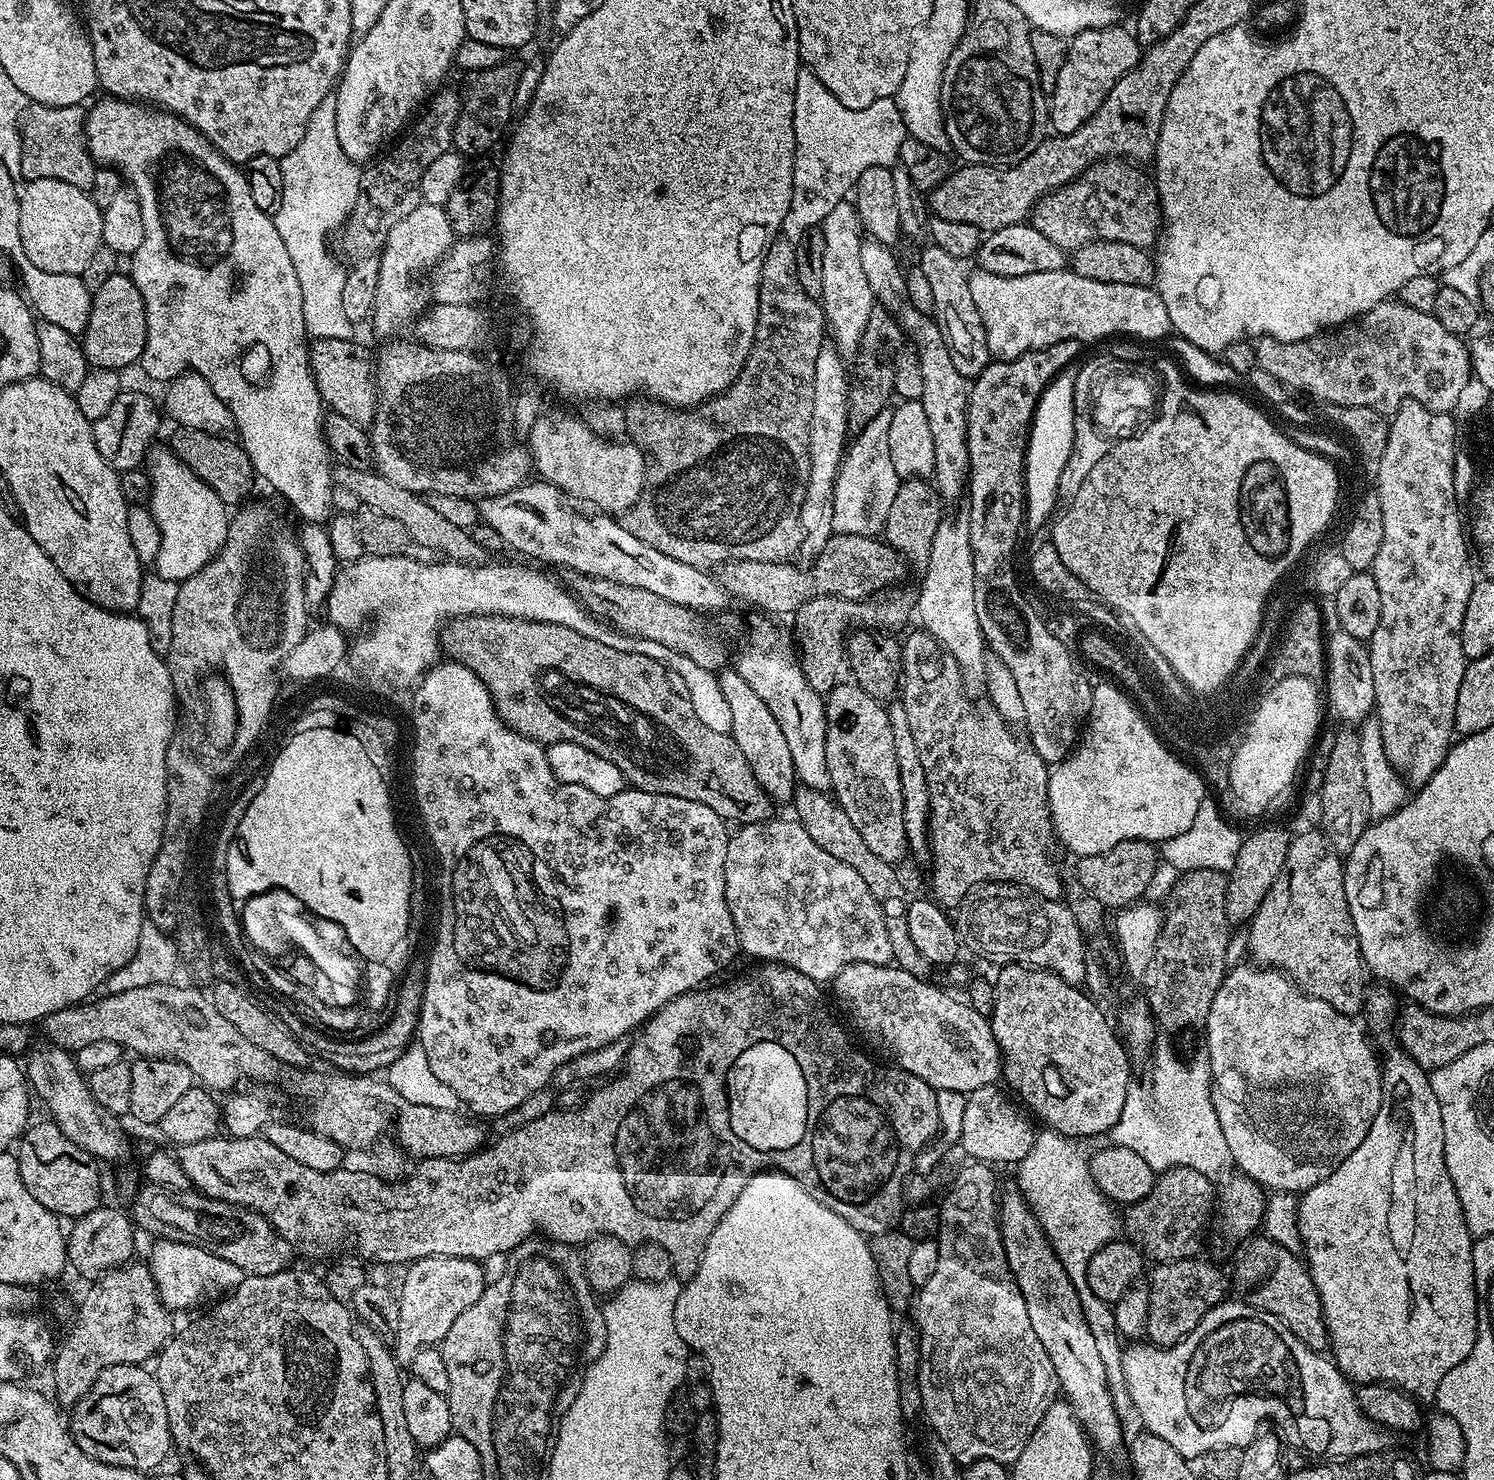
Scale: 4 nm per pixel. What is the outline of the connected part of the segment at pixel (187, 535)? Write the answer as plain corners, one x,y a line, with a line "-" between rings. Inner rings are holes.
153,447
146,456
146,473
150,485
150,495
146,504
152,511
154,522
161,531
161,545
154,563
155,575
167,580
182,581
198,574
222,550
228,533
230,512
224,509
224,500
195,472
195,467
181,460
167,447

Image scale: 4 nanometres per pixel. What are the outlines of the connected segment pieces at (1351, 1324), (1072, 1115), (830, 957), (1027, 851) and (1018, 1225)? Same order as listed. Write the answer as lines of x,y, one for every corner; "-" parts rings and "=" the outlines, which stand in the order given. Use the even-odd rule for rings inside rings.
1396,1050
1382,1060
1382,1102
1378,1106
1378,1114
1374,1114
1374,1122
1370,1122
1370,1134
1330,1174
1330,1178
1322,1178
1318,1186
1302,1193
1297,1206
1297,1228
1300,1231
1303,1259
1314,1286
1320,1295
1320,1305
1324,1311
1324,1321
1328,1331
1330,1356
1337,1368
1348,1377
1353,1385
1386,1384
1403,1390
1417,1401
1431,1401
1436,1395
1438,1386
1470,1350
1474,1350
1476,1341
1476,1291
1478,1285
1474,1278
1474,1262
1472,1261
1472,1245
1474,1238
1466,1226
1466,1218
1462,1214
1462,1202
1454,1190
1454,1182
1446,1170
1444,1157
1444,1131
1442,1130
1442,1110
1438,1106
1438,1098
1432,1089
1429,1073
1417,1065
1403,1050
=
1006,964
999,969
1000,972
994,977
996,993
994,994
994,1012
990,1017
992,1033
1000,1047
1002,1057
1002,1080
1008,1083
1018,1095
1024,1099
1023,1107
1033,1116
1036,1115
1041,1120
1045,1129
1060,1132
1063,1136
1073,1138
1084,1138
1080,1136
1100,1136
1111,1133
1113,1126
1118,1122
1122,1114
1122,1106
1126,1106
1126,1094
1130,1087
1128,1081
1128,1060
1129,1053
1118,1035
1117,1029
1108,1025
1106,1017
1100,1013
1100,1008
1095,1004
1093,997
1087,991
1081,990
1073,984
1067,984
1062,978
1058,978
1053,972
1047,972
1044,968
1029,968
1027,964
=
789,818
789,820
769,819
762,824
745,824
737,827
731,833
726,850
726,906
730,906
730,918
734,918
734,926
738,930
740,939
740,952
743,955
753,956
756,962
771,962
774,964
785,964
788,968
798,970
806,974
806,978
817,982
835,981
836,975
844,969
847,964
857,964
866,962
867,964
887,964
893,963
892,951
890,950
890,938
886,935
886,922
880,913
878,902
874,902
874,894
870,894
870,889
866,882
862,882
862,877
858,875
858,870
854,866
846,866
834,854
826,854
810,834
801,826
799,820
=
915,630
908,637
903,637
900,646
900,663
902,665
902,701
906,710
907,721
910,724
911,737
914,738
915,749
918,750
918,759
922,764
922,771
925,774
926,786
929,790
929,810
927,821
927,838
930,849
930,863
932,862
932,892
931,899
935,900
941,908
945,910
955,909
957,906
969,899
971,888
976,888
979,884
988,884
991,880
1001,880
1004,884
1017,884
1020,888
1025,888
1025,893
1042,900
1059,901
1060,896
1060,872
1056,869
1056,864
1052,861
1052,856
1048,851
1054,845
1054,833
1052,828
1051,812
1048,809
1047,786
1050,773
1049,765
1045,764
1042,758
1032,748
1031,743
1019,740
1015,736
1013,729
1005,723
1003,718
996,713
996,709
991,706
984,706
979,712
974,705
968,701
968,696
964,693
966,681
961,672
958,662
949,652
941,648
939,642
923,630
=
1009,1186
1005,1192
1003,1189
999,1193
998,1219
1000,1236
1004,1239
1002,1250
1006,1254
1006,1262
1010,1266
1012,1277
1018,1282
1018,1290
1022,1290
1022,1298
1026,1298
1026,1314
1030,1314
1030,1326
1034,1326
1034,1334
1038,1334
1042,1350
1050,1354
1050,1362
1054,1366
1056,1382
1063,1399
1074,1410
1097,1453
1116,1452
1119,1448
1121,1451
1126,1436
1122,1434
1124,1432
1118,1414
1115,1413
1114,1398
1111,1397
1110,1386
1107,1384
1106,1368
1102,1366
1102,1356
1098,1354
1090,1326
1086,1326
1074,1282
1070,1282
1062,1262
1056,1257
1050,1241
1044,1237
1036,1215
1024,1201
1019,1188

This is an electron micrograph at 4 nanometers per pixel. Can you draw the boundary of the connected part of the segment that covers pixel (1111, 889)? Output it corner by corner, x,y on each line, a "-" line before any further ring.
1144,840
1120,842
1113,849
1102,854
1081,856
1076,863
1075,883
1088,892
1105,909
1123,910
1129,905
1135,905
1145,895
1154,877
1158,863
1158,852
1151,843

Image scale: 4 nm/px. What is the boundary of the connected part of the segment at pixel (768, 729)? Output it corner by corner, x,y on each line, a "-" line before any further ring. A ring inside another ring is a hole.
734,670
721,671
718,679
722,695
726,702
730,702
730,722
732,723
731,735
738,742
738,750
746,754
746,762
750,762
750,770
754,770
754,778
758,778
758,786
766,790
766,794
777,805
787,805
796,793
798,781
794,770
794,758
790,758
790,746
786,746
786,737
774,714
766,707
766,702
750,690
746,678

